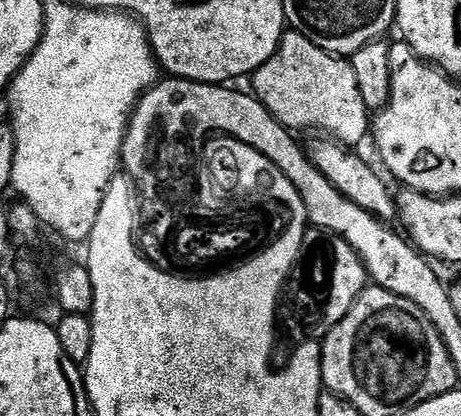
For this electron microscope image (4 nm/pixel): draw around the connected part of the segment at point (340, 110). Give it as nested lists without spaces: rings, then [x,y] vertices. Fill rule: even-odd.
[[[287,30],[282,34],[282,40],[278,44],[272,58],[264,62],[262,66],[252,74],[254,80],[253,95],[258,97],[263,109],[271,112],[279,120],[281,127],[286,130],[294,128],[319,128],[319,133],[333,138],[339,144],[358,146],[362,139],[367,139],[372,128],[372,116],[368,111],[364,98],[360,98],[360,90],[356,86],[356,70],[352,70],[349,59],[333,56],[320,46],[313,44],[304,34],[293,30]]]

